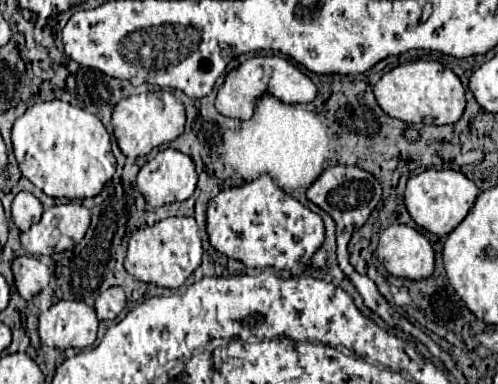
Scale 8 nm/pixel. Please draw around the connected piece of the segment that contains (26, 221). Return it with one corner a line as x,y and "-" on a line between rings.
19,192
15,196
11,206
11,218
21,232
29,230
31,224
39,222
41,214
43,214
43,206
31,192

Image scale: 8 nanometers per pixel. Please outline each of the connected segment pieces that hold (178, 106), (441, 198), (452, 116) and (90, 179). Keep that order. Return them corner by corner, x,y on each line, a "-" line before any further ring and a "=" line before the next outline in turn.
165,90
135,94
125,100
119,100
113,108
113,134
121,152
129,158
147,156
159,144
175,140
185,126
185,108
183,104
=
429,168
429,170
409,178
407,188
405,188
405,206
407,206
411,218
415,220
417,226
421,226
423,230
427,230
431,234
447,236
467,216
477,194
479,194
477,186
461,172
=
415,60
397,66
381,76
373,94
385,114
409,124
455,124
465,110
465,88
459,76
439,62
=
63,100
39,102
31,106
21,118
13,124
13,152
19,162
21,174
31,180
39,190
45,188
45,194
51,198
93,198
97,196
105,182
115,174
115,156
111,152
111,138
103,126
103,122
77,106
67,104

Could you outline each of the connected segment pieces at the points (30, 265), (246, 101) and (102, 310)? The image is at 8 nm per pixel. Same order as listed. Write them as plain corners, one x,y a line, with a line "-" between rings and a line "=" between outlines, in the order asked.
19,256
13,262
13,276
15,276
15,288
19,296
31,300
49,284
51,272
35,256
=
255,56
245,60
241,66
231,70
223,82
223,86
217,92
215,108
227,116
227,118
237,118
237,120
247,120
253,114
253,108
257,100
263,94
271,94
279,98
281,102
287,104
301,104
301,102
313,102
317,96
317,86
313,80
303,74
291,60
279,58
279,56
=
111,286
105,290
97,302
95,302
95,312
99,320
113,320
125,306
125,292
119,286

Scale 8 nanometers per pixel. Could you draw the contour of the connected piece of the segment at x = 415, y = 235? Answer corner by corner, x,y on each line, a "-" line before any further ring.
407,224
389,226
379,240
377,258
397,278
423,280
433,274
435,252
429,240

